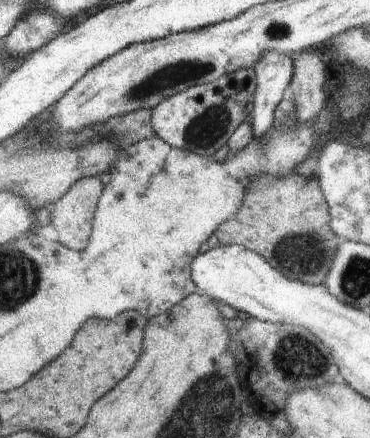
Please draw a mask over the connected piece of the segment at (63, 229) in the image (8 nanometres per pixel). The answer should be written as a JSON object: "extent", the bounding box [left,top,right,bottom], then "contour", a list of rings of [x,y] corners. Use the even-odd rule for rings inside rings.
{"extent":[49,177,103,251],"contour":[[[84,177],[76,181],[59,201],[52,204],[49,216],[56,229],[58,242],[73,251],[87,248],[94,228],[98,198],[103,192],[102,182],[98,177]]]}

